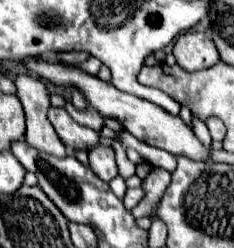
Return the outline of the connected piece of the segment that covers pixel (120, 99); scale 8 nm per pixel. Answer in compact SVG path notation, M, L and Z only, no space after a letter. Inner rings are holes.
M29 58L27 68L41 76L43 80L51 80L53 84L75 84L83 96L87 98L89 106L93 106L97 112L101 112L105 118L117 118L125 130L129 130L135 138L139 138L141 142L147 142L155 148L161 148L165 152L171 152L173 156L189 156L189 160L197 160L197 162L209 162L211 160L211 150L205 148L197 136L193 134L193 130L179 118L173 116L169 112L165 112L161 106L143 100L139 96L133 94L125 94L121 90L117 90L113 84L99 80L97 76L91 76L75 66L63 66L61 62L47 62L47 60L37 60L37 58Z

